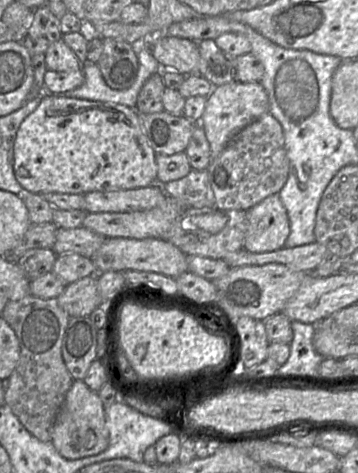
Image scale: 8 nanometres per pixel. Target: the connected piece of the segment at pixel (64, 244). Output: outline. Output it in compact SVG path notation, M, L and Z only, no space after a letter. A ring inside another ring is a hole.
M84 227L74 229L58 228L52 250L56 255L77 253L91 258L105 239L105 237Z

